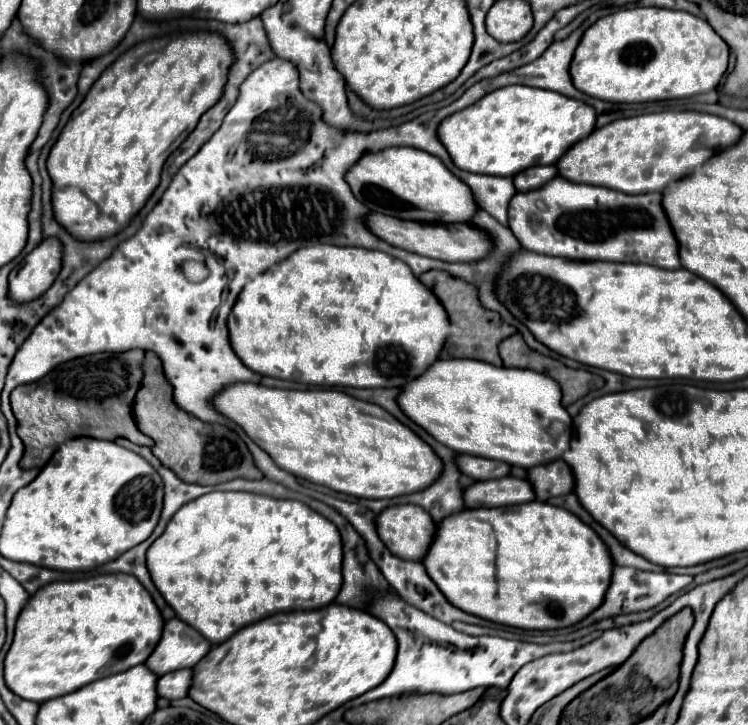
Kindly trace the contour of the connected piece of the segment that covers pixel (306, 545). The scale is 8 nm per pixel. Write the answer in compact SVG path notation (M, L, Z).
M209 492L205 496L199 496L197 500L187 502L185 506L181 506L175 512L175 516L169 520L165 532L149 546L147 568L153 576L157 590L161 592L165 602L175 610L179 620L183 620L189 626L193 626L195 630L199 630L211 644L221 644L229 636L233 636L237 630L241 630L253 622L259 622L259 620L267 618L269 614L291 612L291 610L315 610L315 608L331 604L335 600L337 592L341 590L341 552L343 552L341 534L337 532L337 526L333 526L329 520L325 520L325 516L315 514L303 502L277 500L277 498L269 498L269 496L253 494L253 492Z

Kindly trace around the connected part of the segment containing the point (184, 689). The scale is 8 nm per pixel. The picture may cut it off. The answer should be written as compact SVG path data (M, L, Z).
M181 668L175 672L169 672L159 678L157 682L157 694L169 700L175 698L185 698L193 682L193 670L191 668Z

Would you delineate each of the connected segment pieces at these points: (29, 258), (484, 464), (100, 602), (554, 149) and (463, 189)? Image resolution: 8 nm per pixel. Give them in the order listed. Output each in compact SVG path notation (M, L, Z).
M55 238L43 240L29 252L21 266L9 274L9 298L15 304L25 304L43 296L61 268L61 244Z
M457 456L459 470L473 480L497 480L511 474L511 466L499 460L487 460L477 456Z
M99 574L85 580L53 582L33 594L19 614L15 640L5 656L5 682L17 696L41 704L57 698L55 694L65 696L99 678L119 674L137 664L143 664L159 644L161 632L161 612L135 576Z
M505 86L489 92L477 104L445 118L439 128L439 140L443 140L455 166L461 170L491 176L515 176L517 172L523 172L525 168L537 164L557 164L573 144L577 144L595 130L595 122L597 122L595 108L581 100L561 96L553 90L529 86Z
M385 148L363 156L349 172L347 182L363 204L373 212L417 222L471 222L481 210L471 188L447 170L433 154L417 148Z

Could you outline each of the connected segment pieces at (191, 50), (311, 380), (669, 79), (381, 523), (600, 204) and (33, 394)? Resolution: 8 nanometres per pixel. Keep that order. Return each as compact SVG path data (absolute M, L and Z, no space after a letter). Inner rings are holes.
M195 32L195 34L179 34L179 36L171 36L171 38L161 38L161 40L137 44L135 48L127 50L113 66L109 66L101 74L101 78L91 86L91 90L87 92L81 106L73 110L69 122L65 124L63 132L59 134L57 142L53 144L53 148L49 152L47 172L53 180L53 196L55 196L53 198L53 216L55 216L55 220L63 228L69 228L69 232L73 232L73 236L77 236L77 240L103 240L103 238L113 236L113 232L121 232L121 228L125 228L133 220L133 216L145 206L145 202L149 200L153 190L159 186L161 170L163 170L163 164L169 158L169 154L181 146L181 142L189 136L189 132L193 132L201 114L207 112L221 98L223 86L227 80L227 70L229 70L231 62L233 62L231 48L221 36L215 36L211 32Z
M317 244L307 246L297 252L293 252L289 258L279 262L277 266L269 268L255 280L251 280L243 292L239 294L233 316L229 314L229 338L235 354L241 358L241 362L251 368L253 372L261 376L301 382L301 384L315 384L315 386L353 386L353 388L403 388L409 384L409 380L415 380L433 364L433 360L439 358L439 352L449 336L449 320L445 320L445 308L437 304L437 296L417 278L411 274L411 268L379 250L365 250L365 248L345 248L345 246L333 246L333 244Z
M629 8L599 18L591 28L585 30L573 62L571 78L577 90L607 100L607 102L655 102L689 98L695 94L711 92L719 86L729 66L729 44L717 38L711 24L699 16L683 10L665 8Z
M401 504L377 516L379 536L385 546L403 560L421 562L435 538L437 524L421 506Z
M557 176L543 188L513 196L509 206L511 232L525 250L545 256L561 256L569 260L641 262L677 270L681 268L679 242L661 200L661 192L629 196L603 186L575 184ZM535 200L543 200L547 210L539 210Z
M135 348L135 350L127 350L119 354L101 352L101 354L75 358L71 362L57 366L55 370L51 370L47 376L43 376L41 380L33 384L17 386L11 392L11 408L17 418L17 434L25 444L21 468L43 468L61 442L69 438L79 438L79 436L89 436L99 440L115 440L117 436L121 436L141 446L153 446L153 440L141 434L133 420L133 400L143 380L143 368L141 368L143 354L145 354L143 350Z

